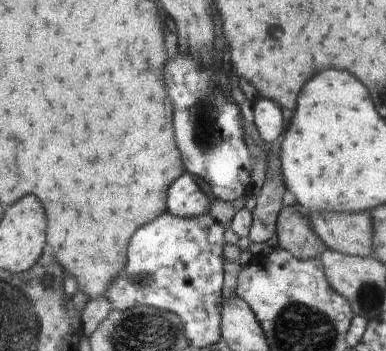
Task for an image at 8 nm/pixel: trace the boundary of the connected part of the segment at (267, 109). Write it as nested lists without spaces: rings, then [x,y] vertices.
[[[262,97],[254,106],[254,122],[264,145],[271,147],[276,143],[276,138],[284,130],[283,109],[279,104]]]

